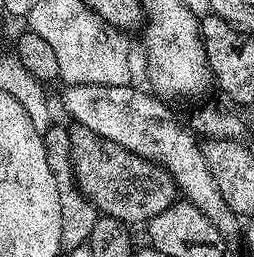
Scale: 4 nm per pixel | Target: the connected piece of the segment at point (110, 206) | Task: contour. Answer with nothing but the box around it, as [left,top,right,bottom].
[70,126,176,225]

